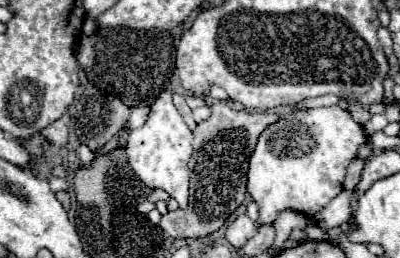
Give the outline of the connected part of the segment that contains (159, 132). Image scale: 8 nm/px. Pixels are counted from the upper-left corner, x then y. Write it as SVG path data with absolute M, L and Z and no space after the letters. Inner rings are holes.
M161 92L161 96L155 100L151 106L151 114L145 122L145 126L131 130L125 150L129 156L129 164L133 172L149 186L149 188L163 188L179 202L181 208L187 206L187 196L189 196L189 170L187 162L193 154L191 148L193 142L193 132L187 128L183 122L181 114L171 102L171 92Z

